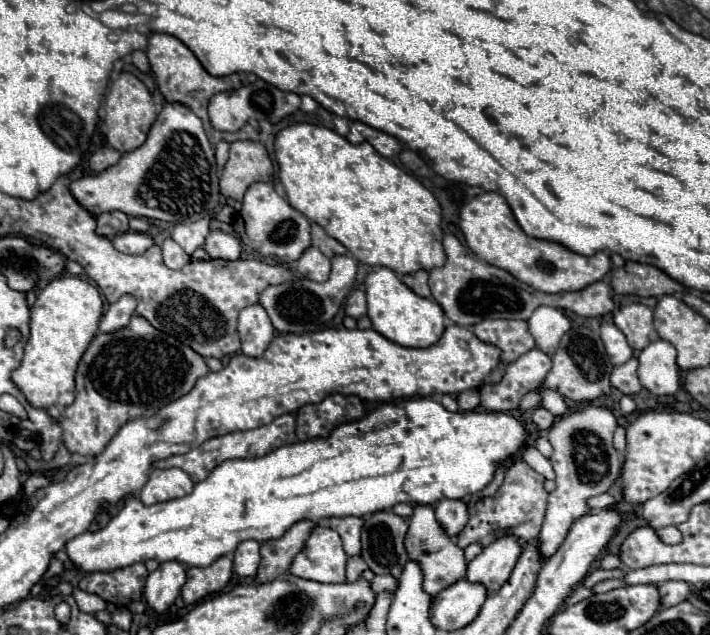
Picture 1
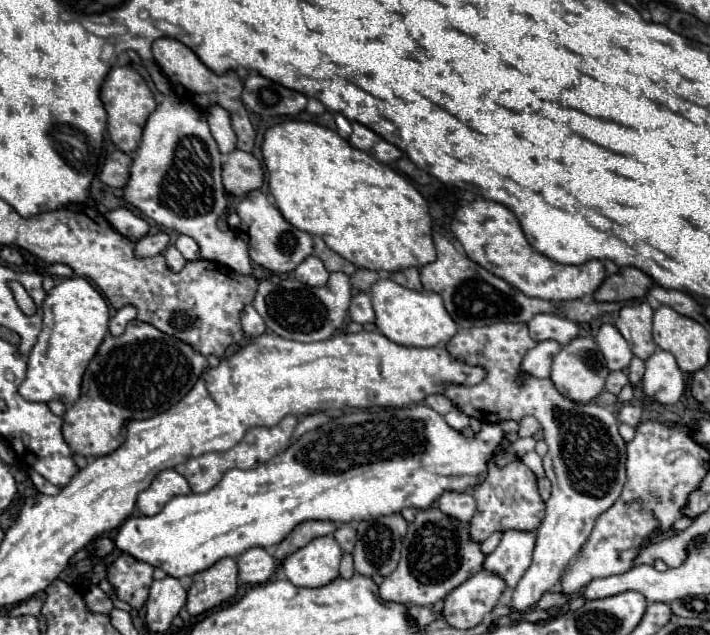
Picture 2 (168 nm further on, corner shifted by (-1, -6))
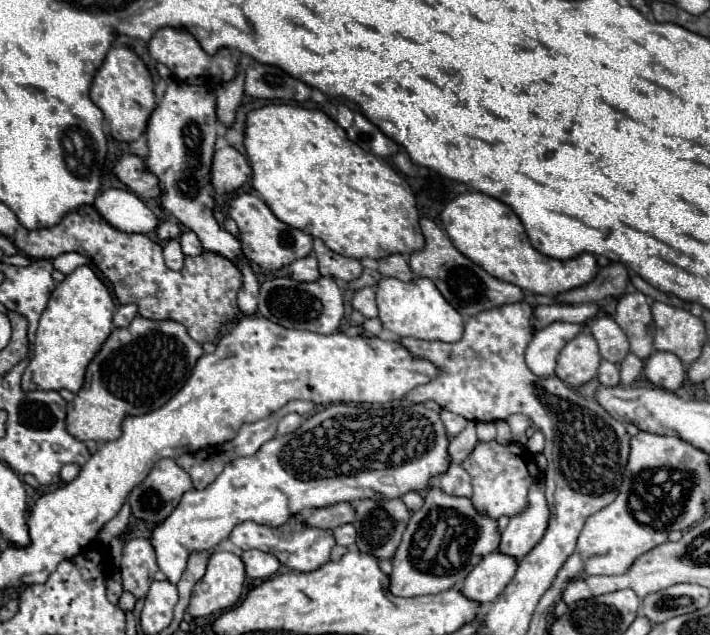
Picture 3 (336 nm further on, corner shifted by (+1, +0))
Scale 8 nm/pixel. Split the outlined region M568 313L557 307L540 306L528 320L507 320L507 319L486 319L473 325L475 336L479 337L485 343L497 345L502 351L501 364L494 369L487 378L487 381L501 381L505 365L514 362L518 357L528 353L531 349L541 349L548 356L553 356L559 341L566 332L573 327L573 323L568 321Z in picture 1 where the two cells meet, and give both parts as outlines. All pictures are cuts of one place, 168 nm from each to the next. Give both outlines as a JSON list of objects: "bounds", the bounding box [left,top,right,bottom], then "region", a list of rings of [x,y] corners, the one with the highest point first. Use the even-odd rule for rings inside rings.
[{"bounds":[528,306,573,356],"region":[[[540,306],[528,321],[531,337],[536,341],[535,348],[541,349],[548,356],[553,356],[559,341],[573,327],[568,321],[568,313],[557,307]]]},{"bounds":[473,319,536,381],"region":[[[486,319],[473,325],[473,331],[482,341],[497,345],[502,351],[501,364],[487,381],[501,381],[505,365],[535,349],[536,341],[531,337],[527,320]]]}]

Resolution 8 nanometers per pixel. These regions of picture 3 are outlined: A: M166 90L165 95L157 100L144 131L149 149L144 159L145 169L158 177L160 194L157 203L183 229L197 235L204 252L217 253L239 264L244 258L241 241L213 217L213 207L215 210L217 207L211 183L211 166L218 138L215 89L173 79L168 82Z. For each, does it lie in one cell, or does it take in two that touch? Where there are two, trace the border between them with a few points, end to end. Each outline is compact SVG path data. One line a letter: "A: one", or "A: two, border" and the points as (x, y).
A: one

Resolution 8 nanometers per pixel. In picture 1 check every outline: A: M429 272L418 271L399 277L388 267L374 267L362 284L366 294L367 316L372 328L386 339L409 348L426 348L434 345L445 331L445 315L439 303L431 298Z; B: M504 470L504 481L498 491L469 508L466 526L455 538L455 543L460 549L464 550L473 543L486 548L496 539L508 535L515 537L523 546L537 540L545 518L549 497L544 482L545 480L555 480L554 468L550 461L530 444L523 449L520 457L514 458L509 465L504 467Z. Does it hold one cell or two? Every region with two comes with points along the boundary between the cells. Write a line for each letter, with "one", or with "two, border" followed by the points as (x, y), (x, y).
A: two, border (400, 277), (420, 296), (430, 298)
B: two, border (520, 457), (533, 468), (545, 479)

